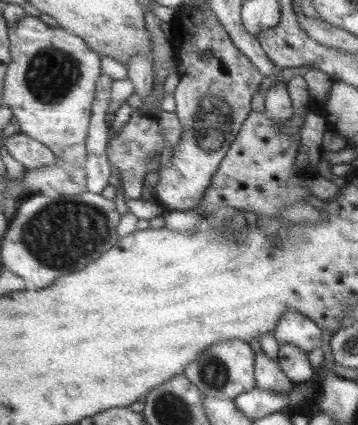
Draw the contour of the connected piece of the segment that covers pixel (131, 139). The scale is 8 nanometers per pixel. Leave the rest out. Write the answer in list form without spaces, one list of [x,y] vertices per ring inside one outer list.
[[[139,109],[131,110],[127,123],[115,137],[109,137],[105,147],[107,159],[113,167],[116,167],[120,177],[120,183],[129,199],[140,199],[143,178],[147,173],[147,160],[155,158],[153,153],[161,153],[165,147],[161,127],[150,113],[142,113]]]

